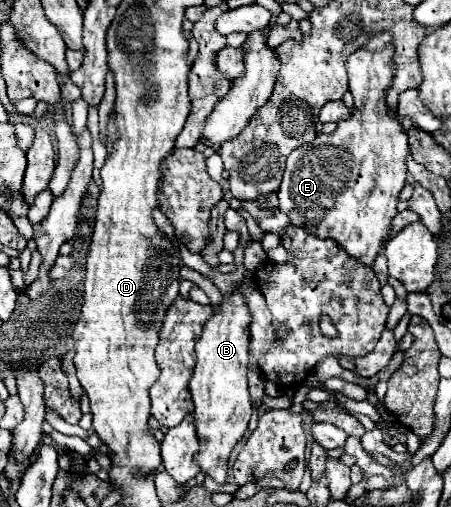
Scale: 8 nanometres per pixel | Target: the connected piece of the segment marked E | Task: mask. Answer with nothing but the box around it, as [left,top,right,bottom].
[278,34,408,266]

